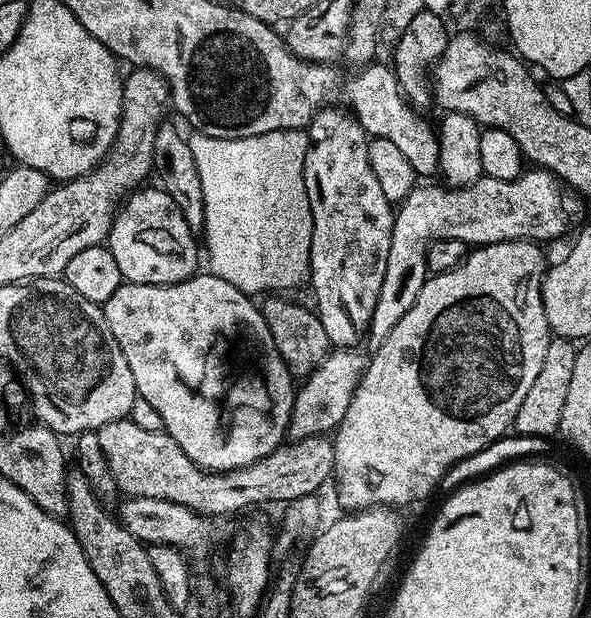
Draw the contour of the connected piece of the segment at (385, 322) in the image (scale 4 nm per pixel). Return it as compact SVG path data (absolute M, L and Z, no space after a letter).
M529 168L509 180L483 176L475 185L458 190L438 186L418 185L396 207L387 272L383 272L383 288L379 288L379 300L375 300L375 312L369 321L370 343L383 341L391 328L407 316L407 308L415 304L429 274L425 252L430 242L457 238L473 248L522 240L546 244L563 237L569 230L569 209L573 202L565 195L567 190L562 179L550 170Z

